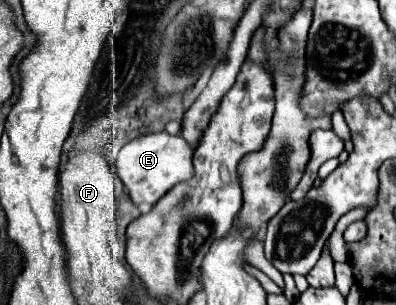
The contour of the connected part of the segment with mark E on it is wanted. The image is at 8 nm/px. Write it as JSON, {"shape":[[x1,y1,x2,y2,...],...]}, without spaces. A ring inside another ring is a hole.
{"shape":[[167,132,145,134,145,136,131,140,129,144,121,148,117,162,115,162,115,174,121,178,121,182,127,188,129,198,135,204,141,204,141,202,155,204,175,184,185,182,193,176,191,156,193,156,193,148,187,144,183,136,171,136]]}

